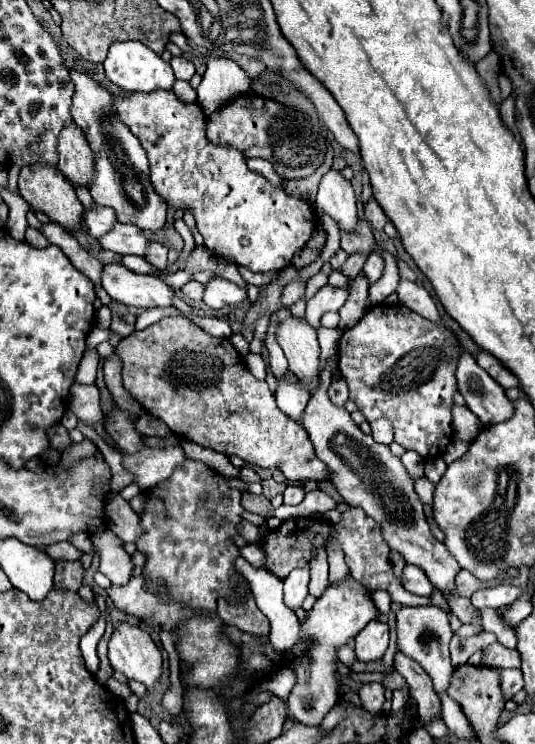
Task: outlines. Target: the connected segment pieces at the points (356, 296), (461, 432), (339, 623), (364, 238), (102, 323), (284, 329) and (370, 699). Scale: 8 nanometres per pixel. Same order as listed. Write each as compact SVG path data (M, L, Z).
M361 273L349 285L349 296L342 308L338 311L340 316L339 328L342 330L355 326L370 306L368 300L369 281Z
M452 406L452 428L454 428L454 438L464 440L464 442L472 442L480 430L482 424L476 418L476 414L472 414L466 406Z
M350 574L340 580L338 584L330 584L324 594L316 600L314 608L306 612L306 618L300 622L302 636L298 642L310 642L308 650L294 656L294 674L296 686L288 698L288 710L296 722L318 726L330 708L338 702L338 648L346 646L348 640L356 638L358 632L372 620L382 620L380 612L376 610L370 590L356 582Z
M360 219L358 223L359 224L356 227L357 232L354 232L354 234L348 234L339 227L341 234L341 248L349 255L352 255L355 252L369 254L375 243L374 236L371 232L372 230L369 224L366 224L368 222L364 219Z
M102 305L95 312L95 325L99 328L109 328L111 324L112 313L110 308L107 305Z
M288 316L278 324L276 342L288 358L290 372L296 374L308 390L316 388L320 380L320 346L316 340L316 330L304 318Z
M370 682L370 684L364 684L358 692L360 700L362 700L362 708L368 710L368 712L378 712L382 710L382 704L384 704L384 686L378 684L378 682Z

